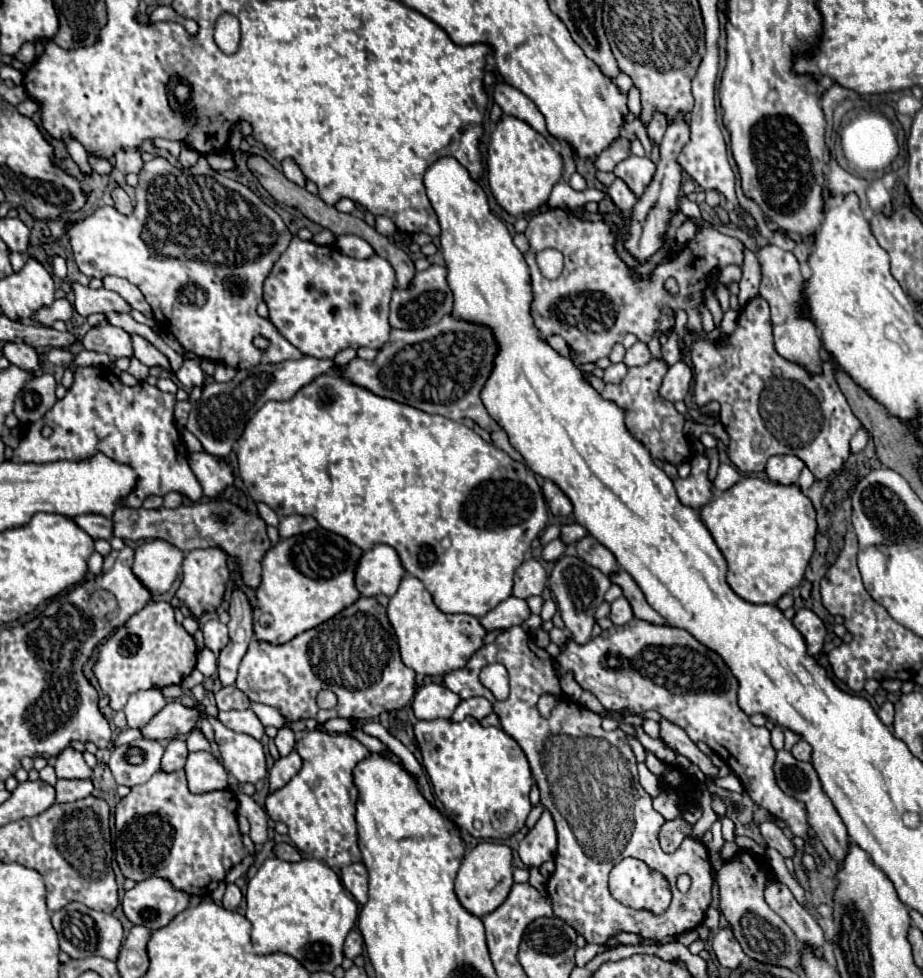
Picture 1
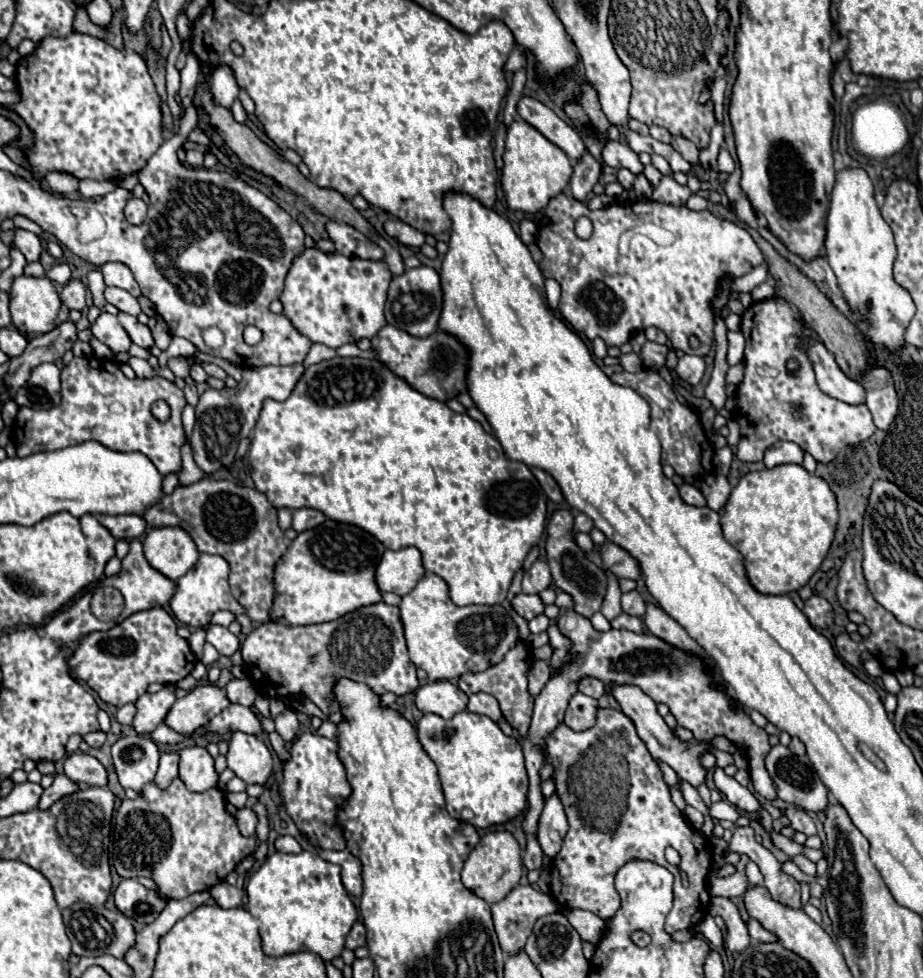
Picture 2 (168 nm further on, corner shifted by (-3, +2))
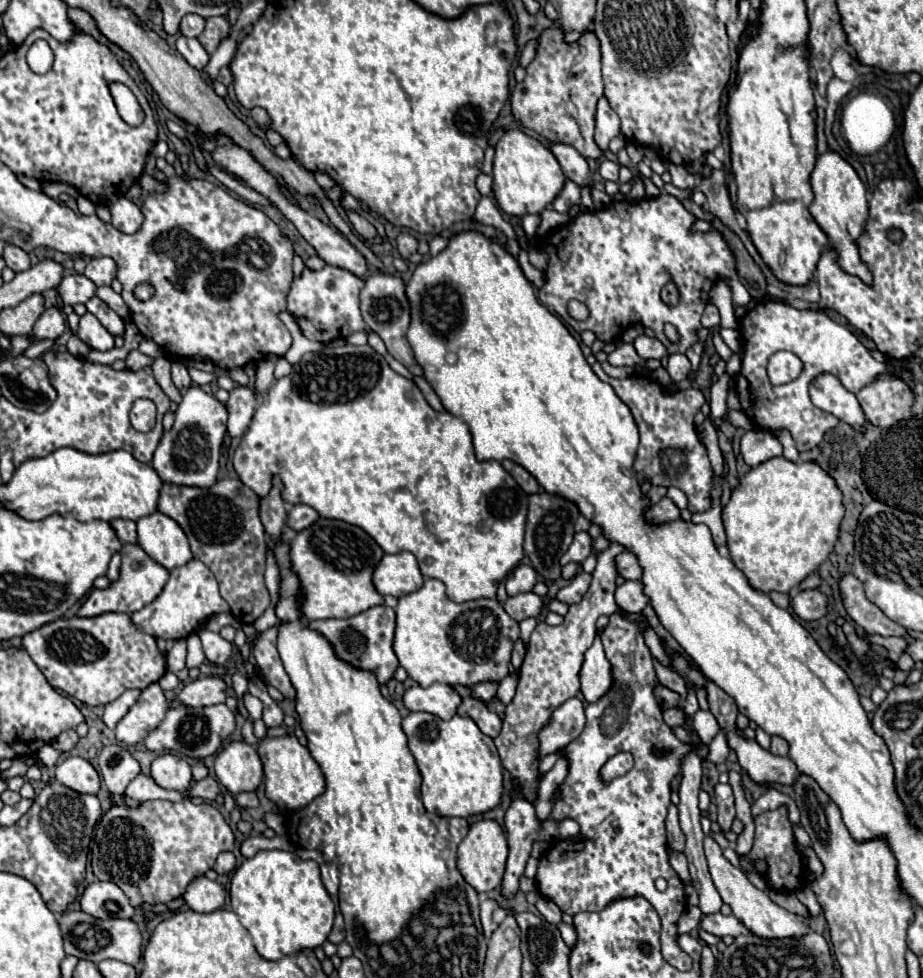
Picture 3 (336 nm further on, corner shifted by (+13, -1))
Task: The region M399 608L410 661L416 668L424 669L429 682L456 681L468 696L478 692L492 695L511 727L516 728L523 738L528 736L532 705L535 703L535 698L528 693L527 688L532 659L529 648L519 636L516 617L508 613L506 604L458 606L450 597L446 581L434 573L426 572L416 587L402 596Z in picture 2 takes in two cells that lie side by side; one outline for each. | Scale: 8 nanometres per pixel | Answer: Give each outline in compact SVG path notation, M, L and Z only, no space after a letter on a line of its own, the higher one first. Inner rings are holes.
M426 572L399 604L409 658L424 669L429 682L457 681L465 673L485 671L501 663L506 653L523 639L506 604L458 606L450 597L446 581Z
M522 640L518 642L512 649L509 649L501 663L488 667L485 671L476 673L465 673L456 684L466 695L473 693L488 693L497 699L499 707L502 710L502 716L510 723L511 727L519 731L519 735L525 738L528 736L528 729L531 722L532 705L535 703L535 698L528 693L528 673L531 665L531 653L529 648Z

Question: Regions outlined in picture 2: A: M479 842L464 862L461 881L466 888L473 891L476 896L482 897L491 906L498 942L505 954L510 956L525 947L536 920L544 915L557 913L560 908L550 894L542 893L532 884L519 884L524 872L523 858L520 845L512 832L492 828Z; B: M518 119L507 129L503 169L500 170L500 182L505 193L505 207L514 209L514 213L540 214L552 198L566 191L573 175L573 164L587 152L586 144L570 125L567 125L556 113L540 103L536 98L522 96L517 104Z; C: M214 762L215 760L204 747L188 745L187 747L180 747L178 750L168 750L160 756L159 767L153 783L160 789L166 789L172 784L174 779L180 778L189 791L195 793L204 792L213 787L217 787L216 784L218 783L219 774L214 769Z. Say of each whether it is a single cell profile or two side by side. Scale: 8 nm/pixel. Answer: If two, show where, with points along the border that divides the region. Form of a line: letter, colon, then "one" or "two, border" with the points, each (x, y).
A: two, border (519, 884), (504, 896), (490, 905)
B: two, border (518, 119), (523, 119), (537, 128), (573, 163)
C: two, border (178, 750), (178, 764), (178, 777)

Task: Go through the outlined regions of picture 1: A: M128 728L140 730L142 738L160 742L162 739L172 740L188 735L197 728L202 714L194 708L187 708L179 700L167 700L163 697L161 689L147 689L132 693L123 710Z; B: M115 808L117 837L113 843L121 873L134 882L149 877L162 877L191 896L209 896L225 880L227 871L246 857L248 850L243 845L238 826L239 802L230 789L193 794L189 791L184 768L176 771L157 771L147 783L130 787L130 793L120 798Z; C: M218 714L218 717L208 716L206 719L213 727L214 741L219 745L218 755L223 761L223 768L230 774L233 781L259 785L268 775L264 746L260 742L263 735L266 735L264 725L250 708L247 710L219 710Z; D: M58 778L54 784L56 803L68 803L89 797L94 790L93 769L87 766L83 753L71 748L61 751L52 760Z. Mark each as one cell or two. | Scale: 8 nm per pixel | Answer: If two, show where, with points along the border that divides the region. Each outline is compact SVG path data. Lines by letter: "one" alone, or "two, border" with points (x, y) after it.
A: two, border (168, 700), (154, 715), (140, 729)
B: one
C: two, border (217, 718), (228, 728), (248, 734), (259, 741)
D: two, border (90, 778), (74, 778), (58, 779)

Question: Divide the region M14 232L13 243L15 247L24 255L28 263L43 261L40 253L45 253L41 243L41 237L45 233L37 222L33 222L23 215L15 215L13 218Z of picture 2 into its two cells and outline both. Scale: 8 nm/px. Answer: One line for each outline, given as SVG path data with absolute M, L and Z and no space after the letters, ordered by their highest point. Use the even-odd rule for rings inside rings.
M15 215L12 219L14 222L14 231L21 228L26 231L31 231L31 233L35 233L39 238L45 233L43 228L40 227L40 225L37 225L37 222L33 222L23 215Z
M18 228L13 232L13 243L18 251L24 255L28 263L43 261L40 253L44 255L45 250L41 243L41 238L37 237L35 233Z

